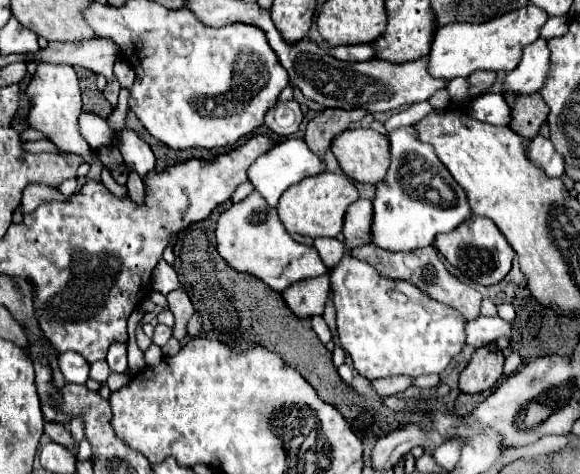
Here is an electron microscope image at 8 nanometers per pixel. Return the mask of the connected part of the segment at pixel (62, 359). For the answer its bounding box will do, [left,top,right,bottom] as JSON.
[57,351,89,385]

